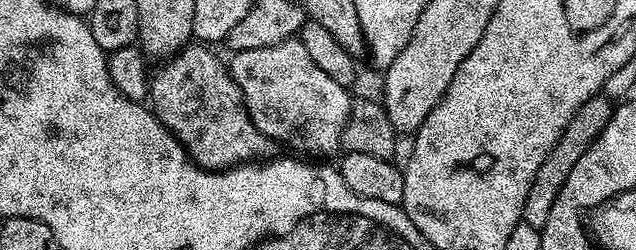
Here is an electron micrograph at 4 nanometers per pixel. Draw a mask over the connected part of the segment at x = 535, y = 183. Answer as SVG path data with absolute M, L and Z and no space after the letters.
M602 94L584 102L584 106L580 106L580 110L576 110L576 114L572 118L572 122L568 122L564 134L560 134L560 142L556 142L556 146L552 150L548 150L540 170L536 170L536 178L532 178L532 187L528 189L528 198L524 202L522 211L522 220L525 224L539 230L546 225L548 210L552 210L552 202L556 202L556 194L560 194L560 190L564 190L564 182L568 182L568 174L572 174L576 162L580 162L580 158L584 158L586 151L594 145L594 139L604 130L604 126L608 126L614 110L615 105Z

